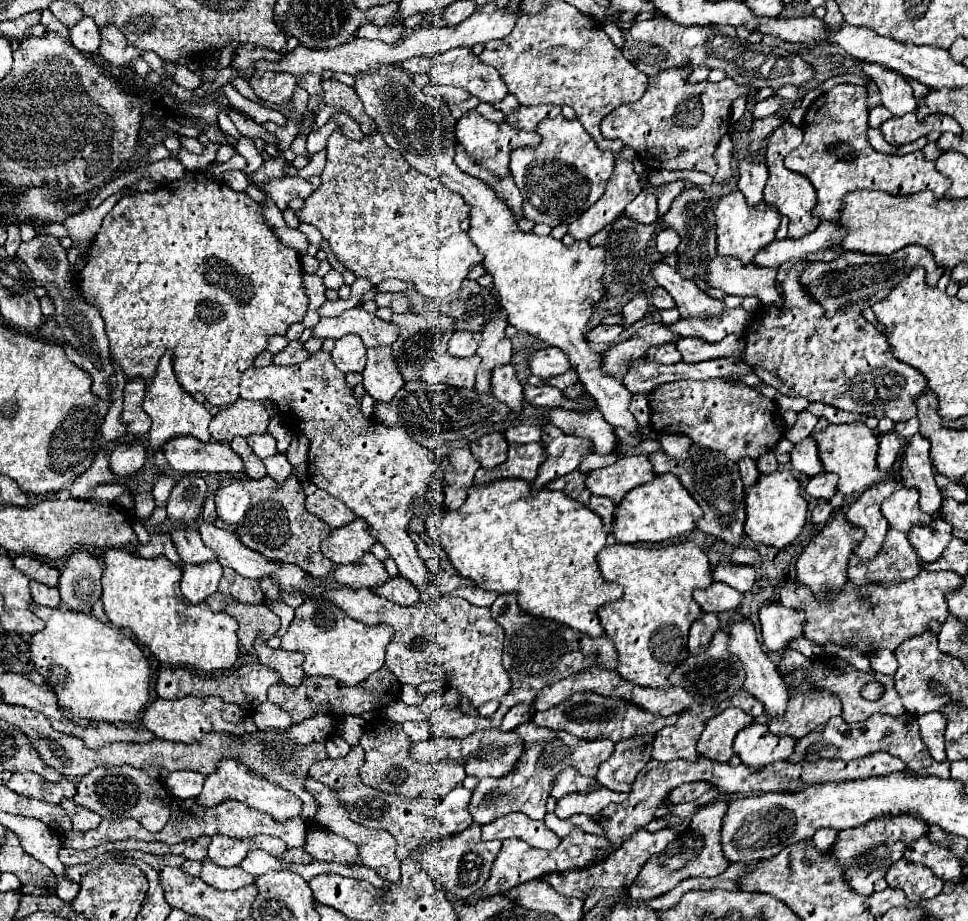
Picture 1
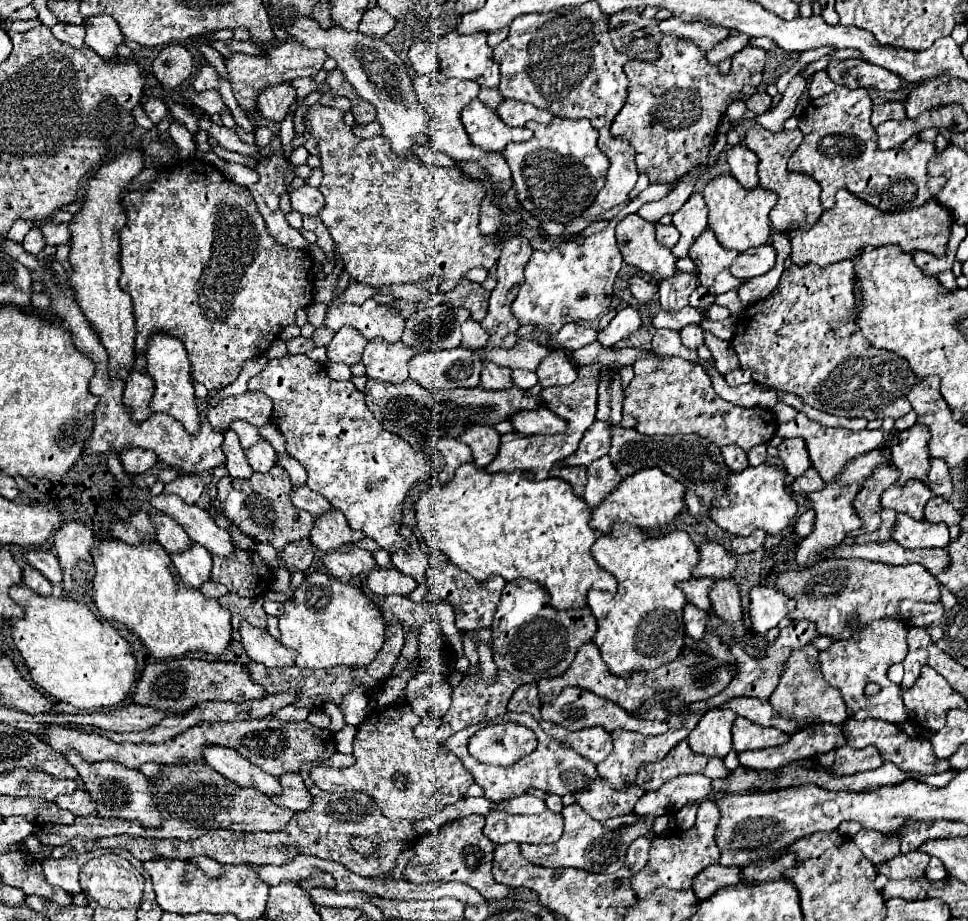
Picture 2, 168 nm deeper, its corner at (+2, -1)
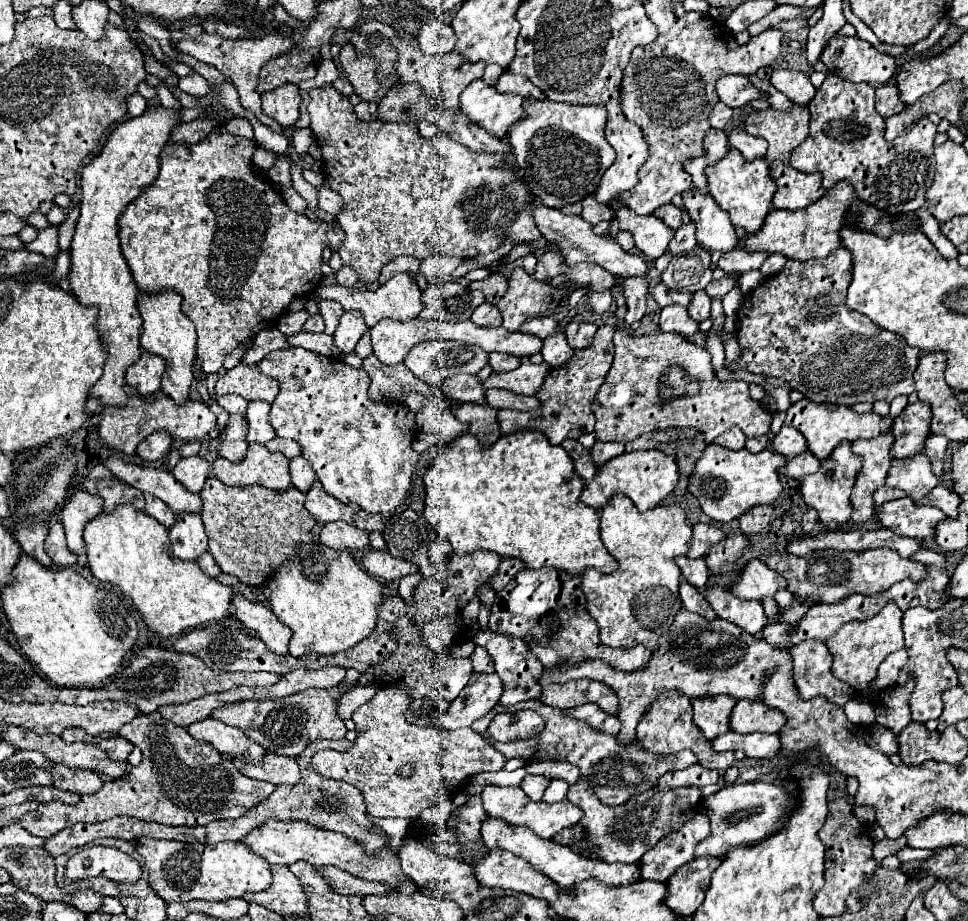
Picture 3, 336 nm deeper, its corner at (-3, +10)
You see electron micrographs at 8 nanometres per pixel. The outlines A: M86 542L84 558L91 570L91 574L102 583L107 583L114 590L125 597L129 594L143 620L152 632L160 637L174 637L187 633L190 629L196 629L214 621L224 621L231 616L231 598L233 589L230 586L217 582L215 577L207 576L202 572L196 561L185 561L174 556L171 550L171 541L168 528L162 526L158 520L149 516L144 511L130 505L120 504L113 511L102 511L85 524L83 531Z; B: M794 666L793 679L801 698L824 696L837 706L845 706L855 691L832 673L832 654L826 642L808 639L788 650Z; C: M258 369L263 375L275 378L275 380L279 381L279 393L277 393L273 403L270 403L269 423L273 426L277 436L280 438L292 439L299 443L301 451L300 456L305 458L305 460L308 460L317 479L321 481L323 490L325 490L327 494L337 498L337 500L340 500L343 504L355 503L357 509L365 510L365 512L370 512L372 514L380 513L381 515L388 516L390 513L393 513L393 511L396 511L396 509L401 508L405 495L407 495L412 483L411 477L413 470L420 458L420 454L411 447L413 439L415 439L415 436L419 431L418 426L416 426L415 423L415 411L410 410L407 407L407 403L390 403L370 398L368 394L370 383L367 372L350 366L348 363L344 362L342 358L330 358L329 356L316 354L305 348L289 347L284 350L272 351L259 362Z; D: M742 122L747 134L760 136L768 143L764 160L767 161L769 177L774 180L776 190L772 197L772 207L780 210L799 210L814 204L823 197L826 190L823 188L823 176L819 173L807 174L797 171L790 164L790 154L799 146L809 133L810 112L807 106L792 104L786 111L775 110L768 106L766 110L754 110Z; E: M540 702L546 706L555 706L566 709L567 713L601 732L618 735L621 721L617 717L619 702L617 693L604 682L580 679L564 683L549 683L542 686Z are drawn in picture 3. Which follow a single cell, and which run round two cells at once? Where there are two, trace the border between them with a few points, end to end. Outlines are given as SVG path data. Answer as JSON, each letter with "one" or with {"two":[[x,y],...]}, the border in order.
{"A":"one","B":"one","C":"one","D":"one","E":{"two":[[566,709],[590,701],[596,703],[609,713],[616,713]]}}

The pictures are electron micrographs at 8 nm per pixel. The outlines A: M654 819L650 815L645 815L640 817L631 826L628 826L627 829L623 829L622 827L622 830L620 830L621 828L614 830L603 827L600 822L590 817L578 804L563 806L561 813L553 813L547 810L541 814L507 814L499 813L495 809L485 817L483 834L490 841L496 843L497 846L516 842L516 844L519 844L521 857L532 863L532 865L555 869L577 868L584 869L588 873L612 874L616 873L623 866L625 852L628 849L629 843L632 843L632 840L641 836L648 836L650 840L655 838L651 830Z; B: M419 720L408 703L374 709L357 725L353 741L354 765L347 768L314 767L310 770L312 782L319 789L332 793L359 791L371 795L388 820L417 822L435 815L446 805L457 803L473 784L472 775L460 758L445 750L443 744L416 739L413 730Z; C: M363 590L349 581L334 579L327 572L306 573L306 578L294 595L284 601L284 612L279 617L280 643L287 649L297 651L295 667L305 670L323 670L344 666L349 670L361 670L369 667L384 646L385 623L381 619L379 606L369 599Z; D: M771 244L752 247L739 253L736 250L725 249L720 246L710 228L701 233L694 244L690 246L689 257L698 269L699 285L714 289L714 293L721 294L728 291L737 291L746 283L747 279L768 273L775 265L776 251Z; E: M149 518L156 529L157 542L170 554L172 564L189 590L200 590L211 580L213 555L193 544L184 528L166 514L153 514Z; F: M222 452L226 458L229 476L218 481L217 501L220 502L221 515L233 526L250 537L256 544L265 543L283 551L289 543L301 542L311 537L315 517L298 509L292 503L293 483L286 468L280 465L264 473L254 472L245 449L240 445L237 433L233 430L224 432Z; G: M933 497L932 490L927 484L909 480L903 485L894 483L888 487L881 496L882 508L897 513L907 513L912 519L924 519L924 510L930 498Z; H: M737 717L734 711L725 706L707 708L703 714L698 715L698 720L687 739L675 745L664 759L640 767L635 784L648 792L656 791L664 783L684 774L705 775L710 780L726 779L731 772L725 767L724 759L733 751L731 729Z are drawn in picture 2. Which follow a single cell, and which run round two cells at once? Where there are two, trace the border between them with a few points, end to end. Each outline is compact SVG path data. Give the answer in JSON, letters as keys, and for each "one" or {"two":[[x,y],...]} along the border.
{"A":{"two":[[561,813],[563,820],[562,832],[554,842],[550,844],[519,844]]},"B":"one","C":"one","D":{"two":[[739,253],[733,259],[729,270],[737,278],[745,280]]},"E":{"two":[[193,544],[182,553],[170,554]]},"F":{"two":[[255,472],[250,478],[229,476]]},"G":"one","H":{"two":[[687,739],[688,746],[693,751],[699,754],[719,757],[723,760]]}}

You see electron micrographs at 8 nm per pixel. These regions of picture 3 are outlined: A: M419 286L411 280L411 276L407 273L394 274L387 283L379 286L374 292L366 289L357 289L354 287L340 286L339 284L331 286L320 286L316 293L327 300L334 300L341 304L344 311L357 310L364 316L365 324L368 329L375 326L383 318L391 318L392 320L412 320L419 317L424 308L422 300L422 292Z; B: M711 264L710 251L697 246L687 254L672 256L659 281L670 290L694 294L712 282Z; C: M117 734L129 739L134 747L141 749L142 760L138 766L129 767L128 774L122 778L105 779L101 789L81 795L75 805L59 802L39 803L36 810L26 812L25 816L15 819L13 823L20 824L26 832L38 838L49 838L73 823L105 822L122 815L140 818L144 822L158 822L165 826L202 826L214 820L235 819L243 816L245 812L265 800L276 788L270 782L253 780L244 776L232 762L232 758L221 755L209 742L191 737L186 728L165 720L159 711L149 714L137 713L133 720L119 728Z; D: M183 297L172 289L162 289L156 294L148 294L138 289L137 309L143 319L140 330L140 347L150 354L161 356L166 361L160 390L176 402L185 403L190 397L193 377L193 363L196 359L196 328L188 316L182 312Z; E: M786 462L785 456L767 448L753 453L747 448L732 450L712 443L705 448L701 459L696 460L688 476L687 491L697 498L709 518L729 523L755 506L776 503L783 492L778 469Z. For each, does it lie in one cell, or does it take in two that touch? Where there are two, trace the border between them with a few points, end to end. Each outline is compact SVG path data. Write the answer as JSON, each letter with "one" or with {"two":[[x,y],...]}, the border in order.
{"A":"one","B":"one","C":"one","D":"one","E":"one"}

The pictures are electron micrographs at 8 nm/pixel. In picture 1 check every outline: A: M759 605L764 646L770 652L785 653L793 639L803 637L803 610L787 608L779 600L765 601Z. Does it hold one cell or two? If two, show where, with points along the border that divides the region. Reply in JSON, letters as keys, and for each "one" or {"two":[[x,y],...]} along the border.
{"A":"one"}

